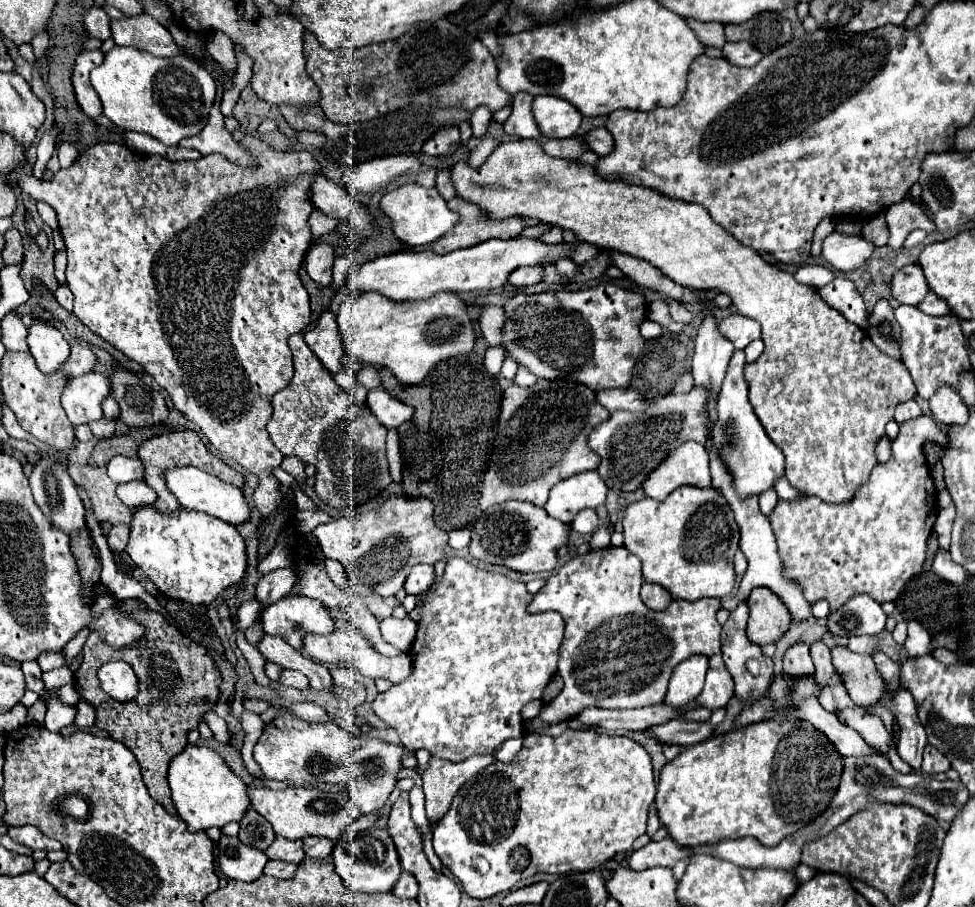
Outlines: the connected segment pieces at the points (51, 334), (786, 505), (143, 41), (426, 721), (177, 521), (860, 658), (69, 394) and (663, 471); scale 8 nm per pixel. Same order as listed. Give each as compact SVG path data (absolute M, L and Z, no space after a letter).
M33 320L33 324L29 326L27 342L29 342L29 350L37 362L37 368L43 374L61 372L61 368L69 356L69 344L57 328L49 326L47 322Z
M921 416L909 420L909 424L901 424L897 440L891 442L891 460L873 468L869 482L859 488L859 492L849 504L825 504L815 496L805 496L797 500L777 500L777 506L771 512L769 520L779 544L779 554L785 562L787 576L797 578L811 604L817 600L827 600L831 604L831 610L837 610L847 598L859 592L869 594L879 604L893 602L897 600L905 582L921 572L925 564L927 538L933 530L939 512L937 490L923 454L923 444L927 440L943 448L947 448L949 444L947 432L943 432L929 416Z
M141 14L137 18L111 20L111 38L115 46L133 46L161 58L181 54L169 30L157 20L153 20L149 14Z
M449 558L447 560L447 568L445 568L445 576L443 580L427 594L423 608L421 608L421 620L419 620L419 628L417 628L417 636L415 642L411 646L411 658L413 658L413 674L401 682L401 684L393 684L389 688L389 692L379 694L371 708L373 712L385 720L393 730L397 730L401 742L409 748L409 750L419 750L425 748L431 752L431 756L441 758L441 760L449 760L449 762L463 762L469 756L475 754L493 754L505 740L509 738L519 738L523 736L523 718L521 718L521 708L531 702L531 700L541 700L541 694L545 690L545 686L549 684L551 676L557 672L557 652L563 640L563 618L557 612L543 612L543 614L529 614L527 606L533 600L533 596L527 592L523 582L515 582L509 580L501 574L493 574L487 570L481 570L477 566L473 566L471 562L463 560L463 558Z
M153 506L139 510L131 522L127 554L163 596L189 604L211 604L217 594L241 582L247 574L245 540L237 528L185 508L175 514L163 514Z
M835 646L831 656L851 700L857 706L875 706L885 694L885 684L873 658L867 654L855 654L847 646Z
M83 374L71 378L63 392L61 404L73 424L87 424L101 418L101 402L109 394L107 374Z
M687 442L679 446L643 482L645 494L655 500L665 500L679 486L711 488L709 454L703 444Z

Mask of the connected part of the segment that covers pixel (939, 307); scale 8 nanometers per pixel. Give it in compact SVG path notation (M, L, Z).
M929 292L929 296L917 304L921 308L921 312L925 314L931 314L931 316L943 316L943 314L949 314L949 306L947 302L943 302L939 296L935 296L933 292Z

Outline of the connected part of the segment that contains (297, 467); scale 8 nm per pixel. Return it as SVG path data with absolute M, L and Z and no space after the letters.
M283 458L283 462L281 462L281 468L285 470L285 472L289 472L299 484L303 484L305 482L305 464L299 460L299 458Z

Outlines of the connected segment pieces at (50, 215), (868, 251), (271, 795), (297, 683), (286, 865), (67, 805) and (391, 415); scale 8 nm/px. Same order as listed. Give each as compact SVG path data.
M37 202L37 208L39 208L39 214L41 214L41 218L55 230L57 228L57 216L55 216L55 210L51 210L47 204L43 204L43 202Z
M831 232L827 236L827 240L823 242L823 256L827 258L827 262L839 270L839 272L853 272L857 268L861 268L873 254L875 244L867 242L861 234L841 234L841 232Z
M257 788L249 790L251 806L273 824L277 836L287 836L289 840L299 840L305 836L321 836L337 840L345 828L361 816L355 802L347 792L323 792L319 788L287 788L287 790L269 790Z
M283 670L279 676L279 682L283 686L291 686L291 688L309 688L307 676L303 676L301 672L295 672L295 670Z
M269 860L269 862L265 864L263 874L285 880L285 878L291 878L291 876L295 874L295 870L297 870L297 864L291 864L291 862L279 862L279 860Z
M69 796L61 804L61 812L69 814L69 816L73 816L77 820L83 820L87 816L87 802L83 798L79 798L79 796Z
M373 388L367 392L367 406L379 418L385 428L399 428L413 416L413 408L389 396L385 388Z

